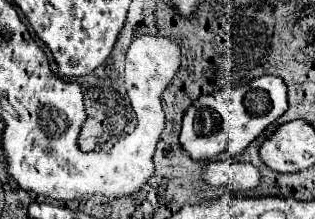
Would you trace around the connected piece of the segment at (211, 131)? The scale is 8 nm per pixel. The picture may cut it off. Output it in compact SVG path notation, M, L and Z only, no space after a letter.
M258 76L252 82L238 86L238 88L222 88L216 90L214 94L200 96L198 100L192 102L192 106L184 114L182 122L182 134L180 134L180 144L184 150L194 158L194 160L212 160L220 152L228 152L230 156L242 154L242 150L256 140L268 124L272 124L276 118L280 118L288 108L288 98L286 98L286 84L278 76Z

